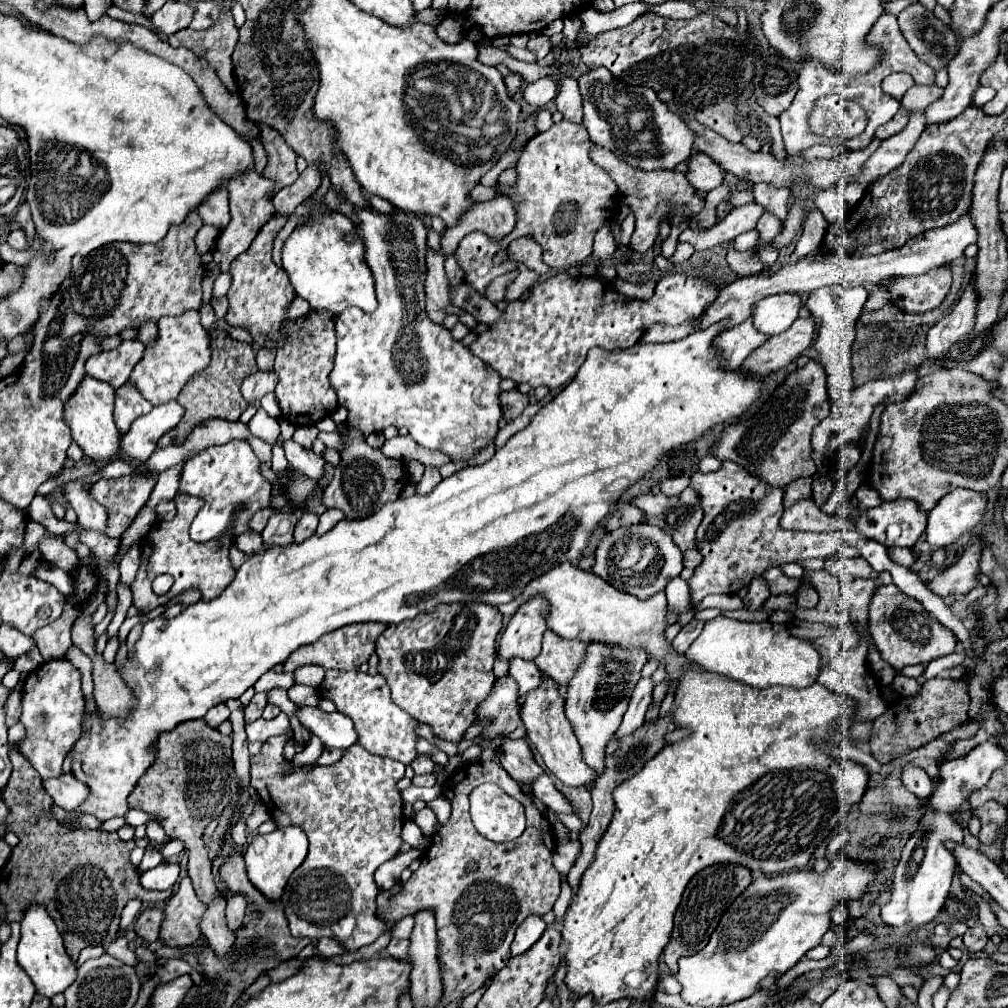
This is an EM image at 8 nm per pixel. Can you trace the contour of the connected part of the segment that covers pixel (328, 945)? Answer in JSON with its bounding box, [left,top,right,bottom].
[316,938,344,958]

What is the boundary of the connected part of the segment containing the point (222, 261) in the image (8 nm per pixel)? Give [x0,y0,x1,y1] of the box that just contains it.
[212,172,274,272]

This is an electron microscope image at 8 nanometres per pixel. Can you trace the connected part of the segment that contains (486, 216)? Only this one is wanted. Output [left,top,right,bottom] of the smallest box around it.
[440,196,516,256]

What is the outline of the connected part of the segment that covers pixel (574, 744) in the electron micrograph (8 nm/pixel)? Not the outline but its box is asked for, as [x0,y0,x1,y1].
[520,678,598,788]

